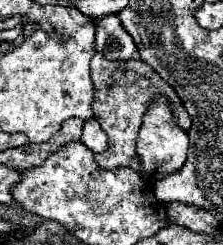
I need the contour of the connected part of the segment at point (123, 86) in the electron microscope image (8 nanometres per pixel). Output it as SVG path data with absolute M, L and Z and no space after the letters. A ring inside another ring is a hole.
M94 54L92 62L90 62L90 76L92 76L92 82L94 82L94 92L96 92L96 98L94 98L94 104L92 104L94 118L98 120L98 124L102 126L102 130L108 136L108 148L100 154L94 154L96 164L102 170L116 170L120 166L132 168L134 172L138 172L140 178L144 178L142 176L142 162L138 158L126 158L126 152L136 150L136 138L138 138L138 130L140 130L140 124L142 124L140 120L146 112L148 102L156 94L166 96L174 106L174 114L178 118L178 124L184 130L188 130L190 124L192 124L190 114L186 112L186 108L184 108L182 100L178 98L178 94L174 92L174 88L170 84L166 84L144 60L112 62L112 60L104 60L100 54Z

